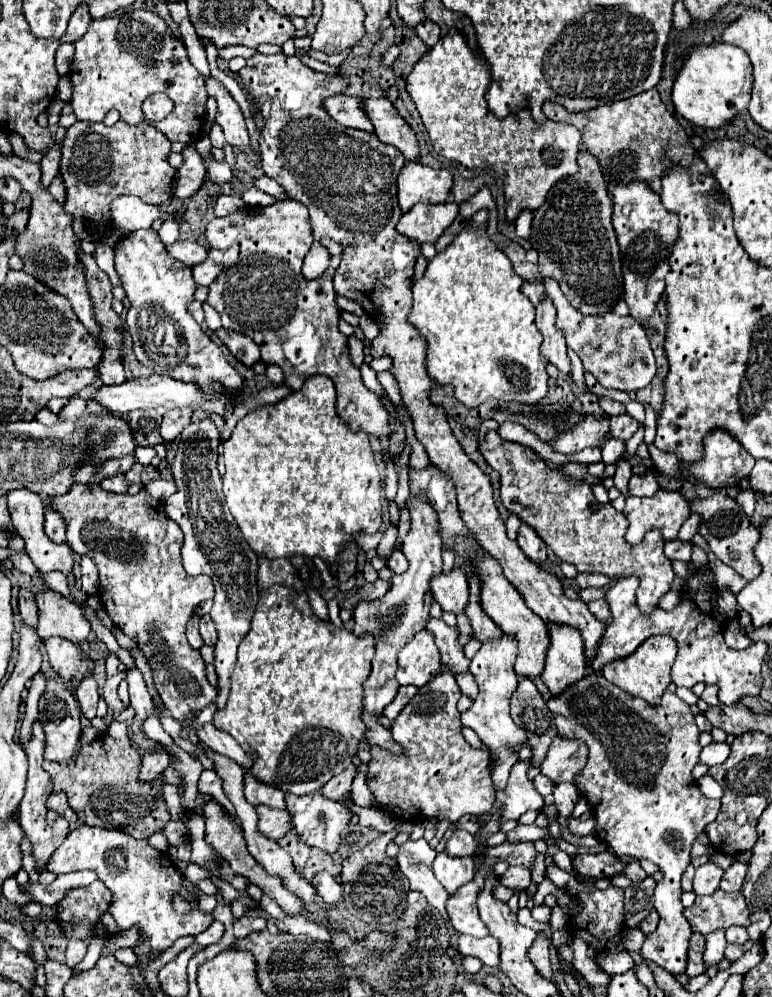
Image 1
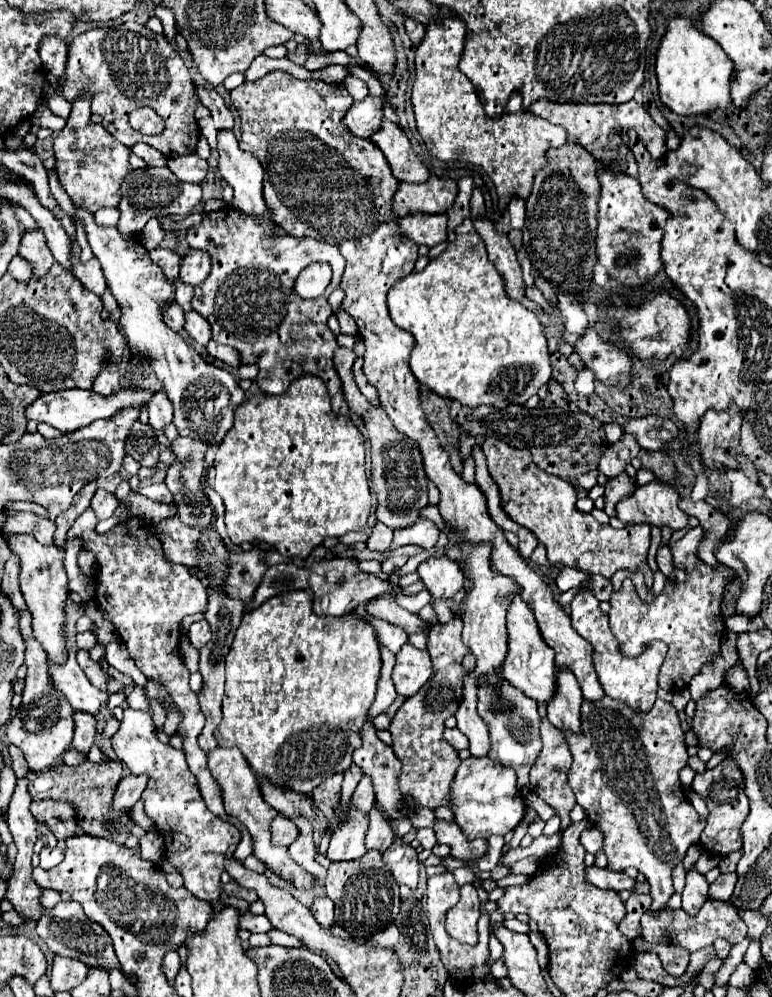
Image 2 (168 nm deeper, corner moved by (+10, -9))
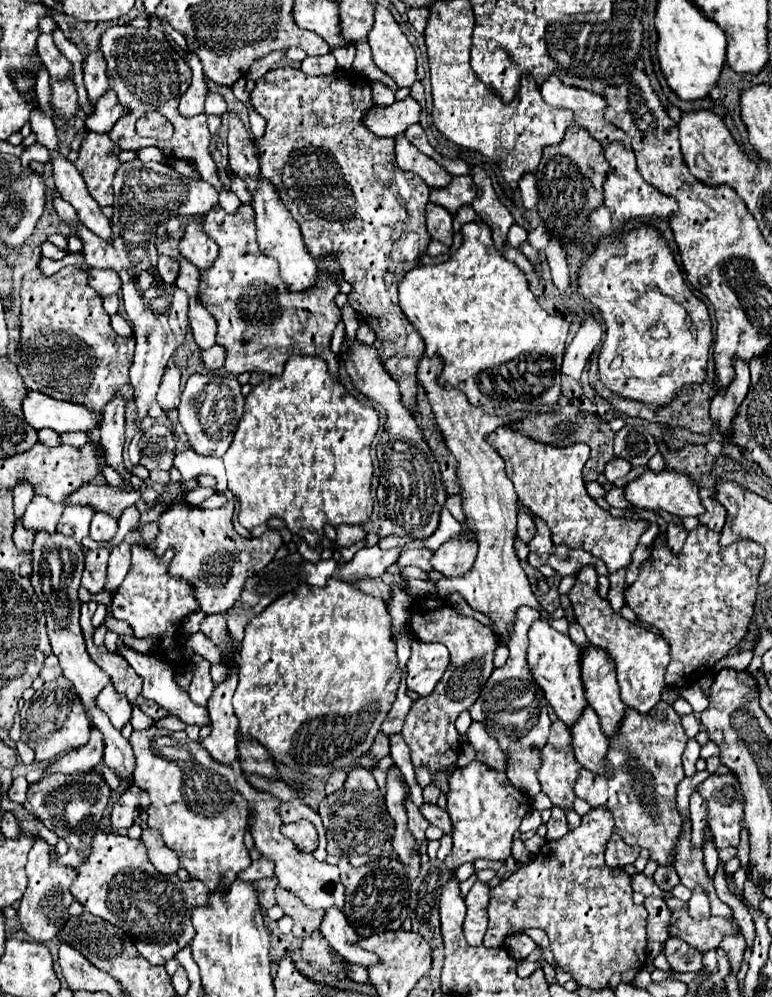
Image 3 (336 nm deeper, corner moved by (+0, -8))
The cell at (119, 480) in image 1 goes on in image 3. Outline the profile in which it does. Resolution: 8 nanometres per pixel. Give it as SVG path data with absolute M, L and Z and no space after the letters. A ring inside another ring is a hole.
M96 513L90 525L90 537L94 541L110 541L118 529L118 521L108 513Z

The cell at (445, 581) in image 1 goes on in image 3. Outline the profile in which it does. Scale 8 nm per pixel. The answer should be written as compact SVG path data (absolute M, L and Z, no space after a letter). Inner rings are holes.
M454 537L446 541L434 555L432 555L432 569L442 573L444 577L462 577L472 569L476 559L476 543Z

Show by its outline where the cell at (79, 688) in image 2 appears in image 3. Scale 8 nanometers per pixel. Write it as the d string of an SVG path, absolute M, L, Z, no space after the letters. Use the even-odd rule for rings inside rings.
M108 683L96 697L96 707L102 709L110 723L116 727L116 729L122 729L124 723L130 719L130 713L132 713L132 707L130 707L130 701L124 697L124 695L118 695L118 691L114 689L112 683Z

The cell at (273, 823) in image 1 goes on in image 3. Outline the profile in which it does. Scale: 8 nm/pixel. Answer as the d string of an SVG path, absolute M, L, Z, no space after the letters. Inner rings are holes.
M300 819L296 823L288 823L288 825L282 825L282 835L288 837L290 841L294 841L302 851L306 853L312 853L316 847L318 847L318 835L316 835L316 829L310 821L306 819Z

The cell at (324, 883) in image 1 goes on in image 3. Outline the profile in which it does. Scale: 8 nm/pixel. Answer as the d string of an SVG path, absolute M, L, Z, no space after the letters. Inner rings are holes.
M330 907L328 909L328 913L322 919L320 933L330 943L330 947L336 949L344 959L348 959L352 963L358 963L362 967L368 967L368 965L376 963L376 955L374 953L364 951L364 949L348 943L348 941L356 941L358 935L356 935L356 931L352 929L352 925L346 921L344 913L338 907Z

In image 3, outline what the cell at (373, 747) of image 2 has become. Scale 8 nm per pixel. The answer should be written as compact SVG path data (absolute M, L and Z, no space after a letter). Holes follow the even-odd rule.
M410 795L404 799L404 809L406 809L406 813L408 813L408 829L410 829L410 833L418 839L418 847L420 847L420 843L424 841L424 831L426 831L426 827L428 827L428 821L424 821L424 815L420 813L420 807L416 807L416 805L412 803Z

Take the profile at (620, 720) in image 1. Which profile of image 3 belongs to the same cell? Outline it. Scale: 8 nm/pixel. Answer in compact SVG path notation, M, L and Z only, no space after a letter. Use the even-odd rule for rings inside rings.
M660 701L648 715L626 709L616 733L608 737L604 773L580 769L574 793L592 807L604 807L614 815L614 831L628 843L650 851L660 867L674 865L674 847L684 829L684 815L676 807L676 787L684 779L682 753L688 735L672 705Z

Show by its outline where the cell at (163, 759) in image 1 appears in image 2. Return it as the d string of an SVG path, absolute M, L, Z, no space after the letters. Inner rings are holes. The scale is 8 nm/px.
M124 776L114 792L114 800L112 800L112 808L116 812L130 812L132 806L140 800L144 788L146 788L148 778L146 776Z

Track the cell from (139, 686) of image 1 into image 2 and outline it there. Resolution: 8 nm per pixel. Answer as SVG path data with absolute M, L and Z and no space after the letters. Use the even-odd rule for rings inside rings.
M132 708L124 710L120 728L112 736L112 748L118 760L126 764L132 774L148 776L148 786L142 792L144 812L164 838L166 860L182 874L184 886L196 898L218 902L222 898L220 874L224 872L224 860L234 858L240 830L208 810L198 790L198 780L186 766L186 754L156 738L156 726L150 714L136 712Z

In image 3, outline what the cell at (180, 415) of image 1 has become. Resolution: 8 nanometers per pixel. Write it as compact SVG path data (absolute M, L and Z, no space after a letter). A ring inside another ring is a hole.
M178 367L166 369L164 381L160 383L158 405L162 407L164 413L168 413L172 409L178 409L178 405L180 405L180 369Z

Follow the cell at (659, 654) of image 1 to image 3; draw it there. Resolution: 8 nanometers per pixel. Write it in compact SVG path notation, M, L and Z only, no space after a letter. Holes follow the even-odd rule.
M584 567L576 575L576 585L570 591L570 601L574 615L584 629L588 641L600 649L606 649L610 657L616 663L618 673L618 685L620 685L620 697L622 701L636 709L638 713L648 713L662 697L664 689L664 671L670 663L670 645L656 633L642 629L622 615L618 615L608 599L602 599L598 595L598 575L592 567Z

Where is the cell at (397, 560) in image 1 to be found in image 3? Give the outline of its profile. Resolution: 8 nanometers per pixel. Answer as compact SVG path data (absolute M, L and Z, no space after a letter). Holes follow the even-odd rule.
M406 549L402 551L398 565L414 565L414 567L420 567L422 571L432 571L430 557L432 553L428 549Z

